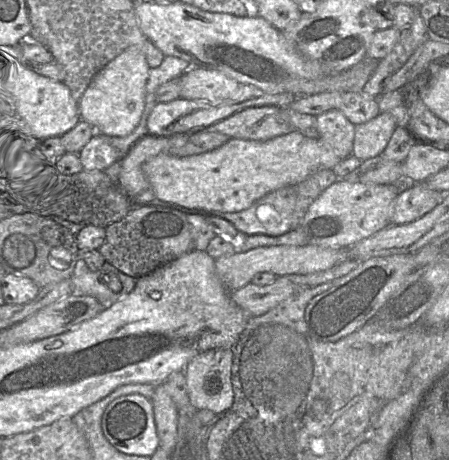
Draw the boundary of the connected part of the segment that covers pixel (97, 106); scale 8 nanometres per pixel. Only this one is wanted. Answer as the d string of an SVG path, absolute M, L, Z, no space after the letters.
M130 46L109 61L92 78L78 101L80 121L97 127L109 137L124 137L138 125L145 106L145 86L150 67L143 51Z

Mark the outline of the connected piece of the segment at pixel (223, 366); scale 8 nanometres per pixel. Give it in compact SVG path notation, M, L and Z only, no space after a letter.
M216 348L197 354L185 366L183 372L187 394L196 409L207 409L217 414L227 410L233 403L231 384L232 348Z

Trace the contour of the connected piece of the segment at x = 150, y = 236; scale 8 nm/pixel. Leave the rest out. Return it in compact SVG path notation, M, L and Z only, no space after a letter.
M153 205L131 208L124 218L106 226L105 231L105 240L98 248L98 252L103 256L106 263L121 273L136 279L193 250L191 225L187 215L179 209Z

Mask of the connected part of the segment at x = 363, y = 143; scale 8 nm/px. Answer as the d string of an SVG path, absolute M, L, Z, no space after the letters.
M380 112L368 122L355 125L352 155L361 161L380 155L397 126L394 117L385 112Z

